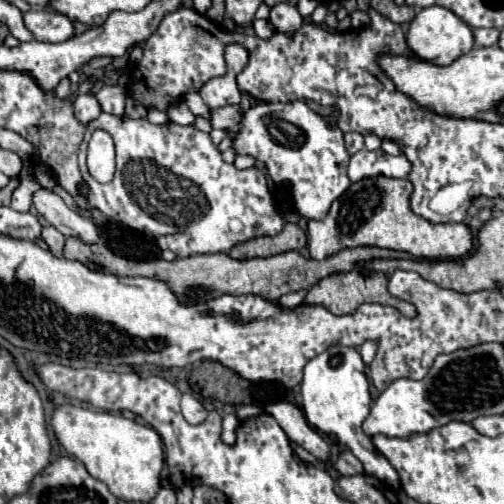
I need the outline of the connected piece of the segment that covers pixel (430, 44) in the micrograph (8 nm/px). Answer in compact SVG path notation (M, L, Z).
M430 6L430 8L420 10L420 14L416 14L416 18L408 26L406 40L408 40L410 50L418 58L432 62L436 66L452 64L458 56L462 56L474 48L472 28L462 18L458 18L454 12L450 12L448 8L442 8L442 6Z

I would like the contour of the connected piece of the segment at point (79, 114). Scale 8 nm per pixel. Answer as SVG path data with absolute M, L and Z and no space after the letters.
M78 94L74 100L74 114L82 124L88 124L90 120L98 118L102 112L98 100L94 98L94 94Z

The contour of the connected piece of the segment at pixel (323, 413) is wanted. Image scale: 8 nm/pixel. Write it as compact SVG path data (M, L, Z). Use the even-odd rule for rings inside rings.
M330 346L320 356L312 358L303 370L303 379L300 383L302 406L310 426L318 428L324 434L334 434L350 452L364 464L366 474L376 476L382 482L388 482L392 488L400 488L398 472L392 464L374 448L370 436L362 432L362 422L370 414L370 390L368 380L364 374L364 362L356 348L346 346Z

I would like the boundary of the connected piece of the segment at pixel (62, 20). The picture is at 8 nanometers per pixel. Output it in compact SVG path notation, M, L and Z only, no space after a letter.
M48 8L28 10L24 14L24 24L40 42L64 42L74 36L72 20Z

